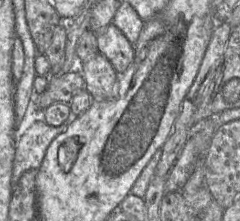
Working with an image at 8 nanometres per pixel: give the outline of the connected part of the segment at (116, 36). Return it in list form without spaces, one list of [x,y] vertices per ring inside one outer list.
[[[112,23],[95,34],[97,35],[98,52],[111,62],[118,74],[126,71],[134,59],[133,44]]]

